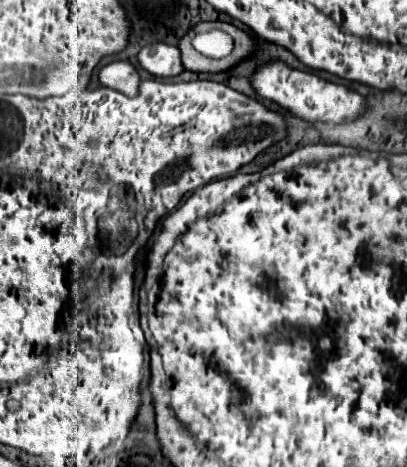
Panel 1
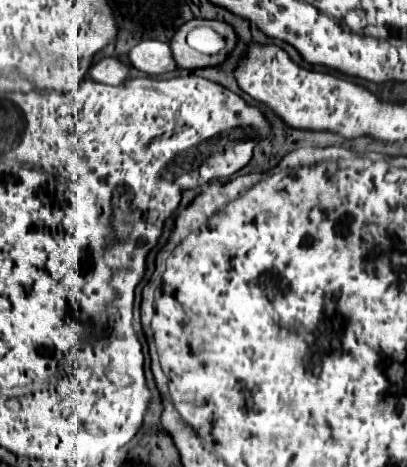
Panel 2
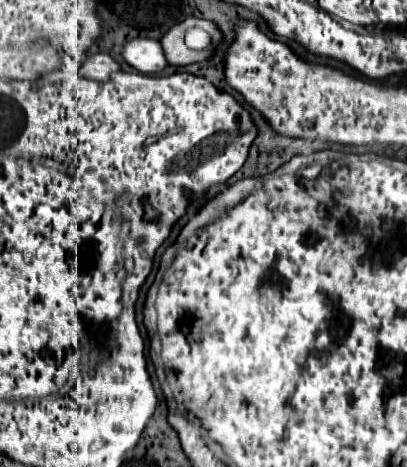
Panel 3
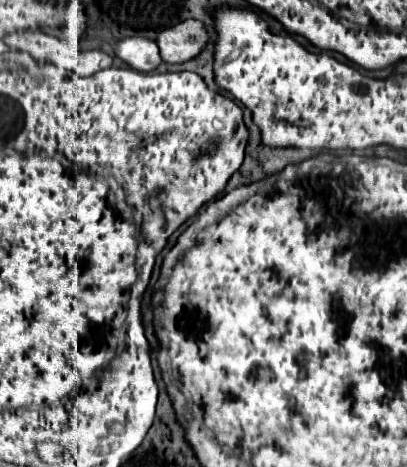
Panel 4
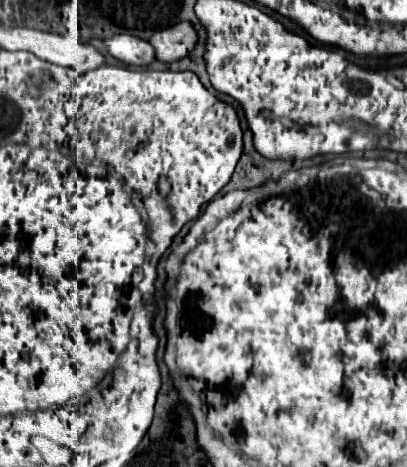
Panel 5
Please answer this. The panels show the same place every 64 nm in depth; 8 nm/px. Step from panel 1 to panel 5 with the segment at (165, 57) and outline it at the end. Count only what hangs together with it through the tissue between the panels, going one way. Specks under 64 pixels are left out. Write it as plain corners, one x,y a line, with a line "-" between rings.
114,34
102,40
108,54
114,56
116,60
124,64
134,64
134,66
148,66
154,60
154,48
136,36
128,34

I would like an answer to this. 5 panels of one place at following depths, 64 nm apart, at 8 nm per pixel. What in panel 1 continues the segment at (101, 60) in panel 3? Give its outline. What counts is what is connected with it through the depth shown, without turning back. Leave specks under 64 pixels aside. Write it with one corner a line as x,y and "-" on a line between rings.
116,60
116,62
110,62
98,70
98,80
100,80
100,84
104,84
108,88
114,88
128,96
134,96
138,90
140,76
130,62

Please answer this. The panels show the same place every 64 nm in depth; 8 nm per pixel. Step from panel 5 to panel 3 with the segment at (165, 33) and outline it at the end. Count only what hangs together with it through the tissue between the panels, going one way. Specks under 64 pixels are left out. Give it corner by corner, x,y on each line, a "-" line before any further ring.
188,18
176,26
172,26
160,40
162,44
162,50
164,50
164,56
168,60
168,64
172,66
186,66
186,64
192,64
192,62
200,62
200,60
206,60
212,52
210,50
192,50
184,44
184,34
188,28
194,28
194,26
200,26
204,30
208,30
210,34
214,36
220,36
218,28
208,22
208,20
198,20
198,18

